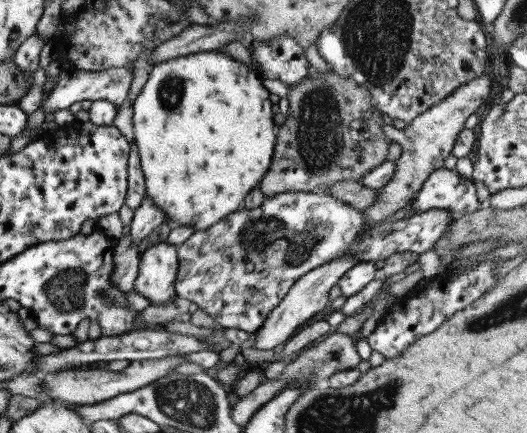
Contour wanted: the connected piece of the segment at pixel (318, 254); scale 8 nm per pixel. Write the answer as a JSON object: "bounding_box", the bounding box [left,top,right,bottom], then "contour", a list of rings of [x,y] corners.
{"bounding_box":[174,192,452,333],"contour":[[[285,192],[264,196],[262,204],[247,210],[241,207],[235,213],[219,219],[205,230],[194,231],[177,247],[177,273],[174,277],[174,293],[192,301],[220,327],[235,328],[252,333],[257,331],[267,314],[283,299],[294,281],[322,263],[349,254],[357,263],[383,261],[395,252],[423,253],[434,249],[434,243],[448,230],[452,214],[445,209],[431,209],[416,215],[407,215],[395,221],[385,218],[376,226],[365,222],[363,211],[325,193]]]}

